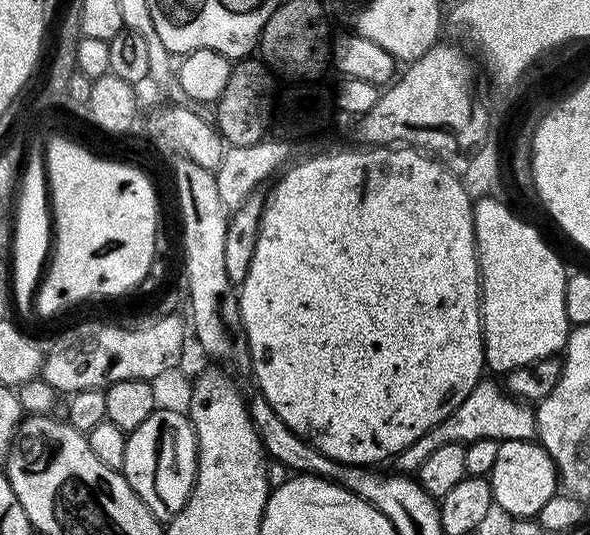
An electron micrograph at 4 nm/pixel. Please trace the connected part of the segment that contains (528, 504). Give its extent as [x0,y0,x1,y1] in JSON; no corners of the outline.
[487,440,559,518]

